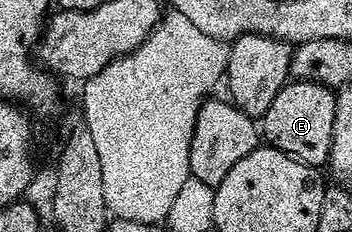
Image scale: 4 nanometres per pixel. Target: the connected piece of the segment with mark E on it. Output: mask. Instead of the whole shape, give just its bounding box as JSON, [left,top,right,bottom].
[258,79,335,168]

